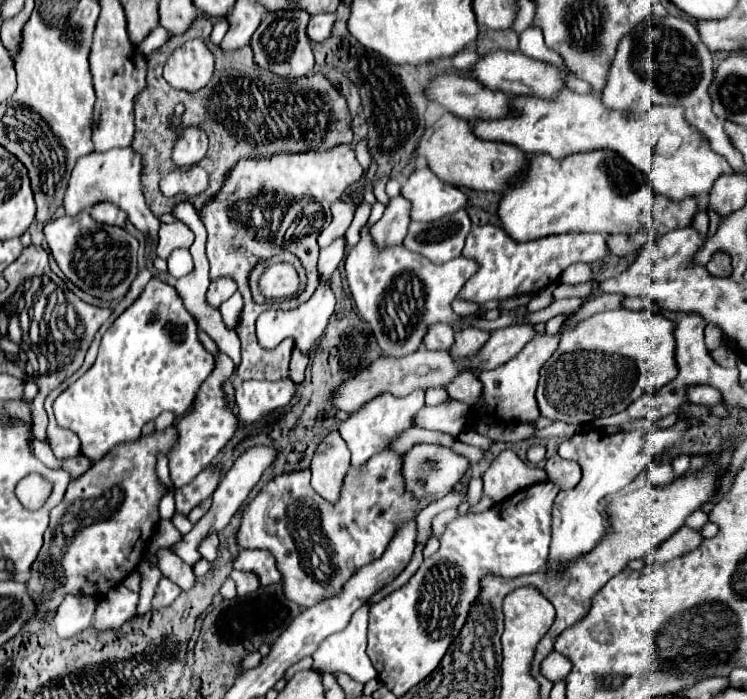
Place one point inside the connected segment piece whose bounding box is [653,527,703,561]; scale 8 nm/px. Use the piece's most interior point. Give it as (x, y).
(685, 539)

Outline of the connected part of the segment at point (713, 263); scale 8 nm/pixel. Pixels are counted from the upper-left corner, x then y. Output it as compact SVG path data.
M717 251L713 257L711 257L711 261L707 263L707 271L711 273L711 275L731 275L731 257L727 255L727 253L721 253L721 251Z

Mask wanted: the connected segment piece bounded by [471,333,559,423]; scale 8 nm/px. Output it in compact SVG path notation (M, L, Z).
M559 333L555 337L537 335L531 343L527 343L527 347L519 353L519 357L513 357L509 363L503 363L501 367L495 367L495 369L471 371L475 375L475 379L479 379L483 383L483 391L481 391L481 397L479 397L477 405L475 405L475 411L493 409L491 403L505 403L505 409L509 409L509 421L537 423L537 419L541 417L539 407L537 407L537 399L535 399L539 371L541 371L543 363L557 349L557 339L559 339Z

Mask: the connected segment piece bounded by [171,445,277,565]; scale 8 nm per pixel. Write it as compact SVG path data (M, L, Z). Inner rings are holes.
M253 445L253 447L249 447L247 451L243 451L243 453L239 455L239 459L233 463L233 467L223 475L219 487L215 489L215 493L213 493L213 503L211 503L211 509L207 511L207 515L193 527L193 531L189 531L187 535L183 535L183 541L177 543L177 545L173 545L171 551L175 551L187 565L195 565L195 563L201 559L201 555L199 555L199 551L197 551L199 541L201 541L209 531L221 531L221 529L229 523L229 519L231 519L231 517L241 509L241 505L247 501L251 489L257 485L257 481L261 479L263 471L273 463L275 455L277 455L277 449L271 447L271 445Z

